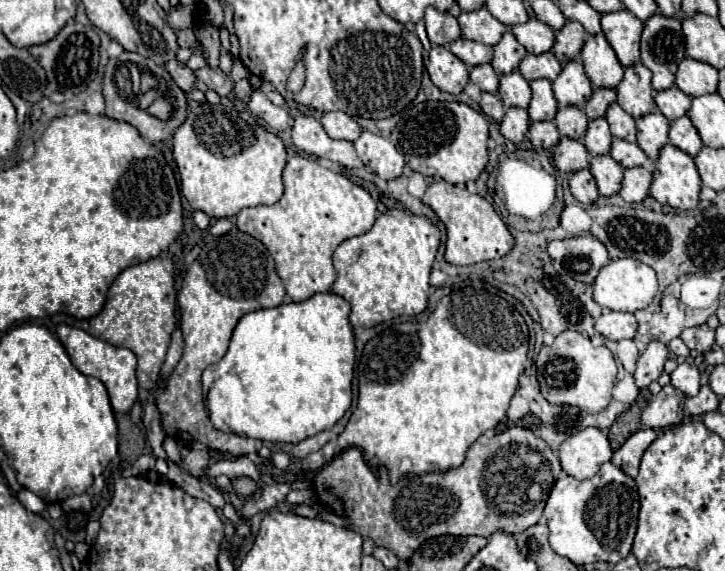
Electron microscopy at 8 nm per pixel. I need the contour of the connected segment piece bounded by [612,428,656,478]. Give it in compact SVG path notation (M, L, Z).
M642 428L638 432L634 432L612 456L612 464L616 464L620 470L624 470L628 476L636 476L638 474L638 466L640 466L640 458L644 454L644 450L654 442L656 432L650 428Z

